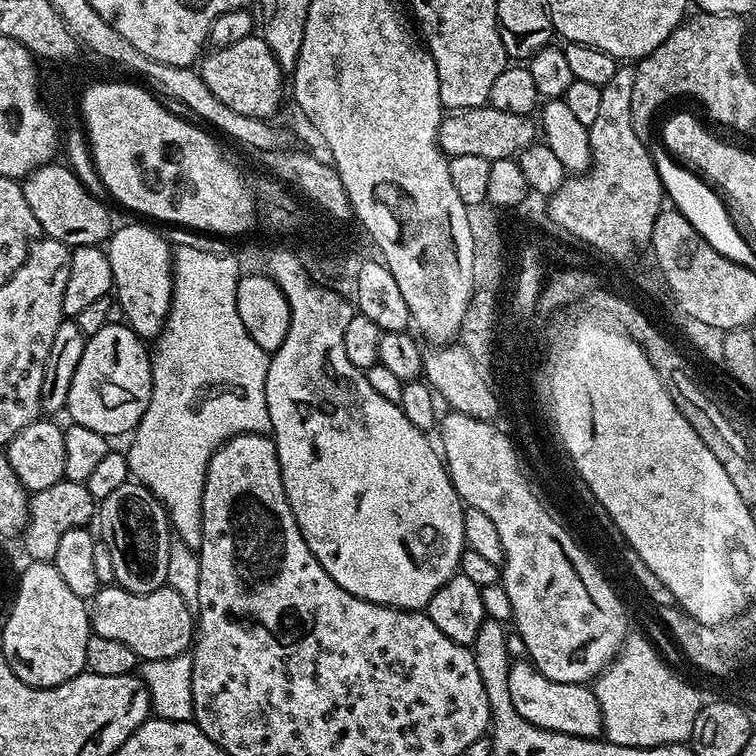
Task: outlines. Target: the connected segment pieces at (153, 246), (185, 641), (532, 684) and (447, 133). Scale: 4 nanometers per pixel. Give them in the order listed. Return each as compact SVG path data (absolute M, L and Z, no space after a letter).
M124 224L108 237L106 251L110 258L114 300L123 310L128 327L141 338L159 336L172 304L173 249L168 248L167 242L154 229L144 224Z
M101 586L90 601L90 628L102 638L114 638L122 646L130 646L141 661L161 660L185 655L194 643L194 612L188 603L170 586L154 590L150 594L134 594L119 586Z
M520 658L512 663L507 689L510 690L511 705L518 714L540 729L588 739L597 739L603 733L601 706L595 691L587 685L554 682L533 667L531 661Z
M491 106L482 108L461 108L452 110L441 119L438 130L440 151L451 158L471 154L487 160L510 160L519 157L526 146L537 143L538 124L532 116L510 114Z

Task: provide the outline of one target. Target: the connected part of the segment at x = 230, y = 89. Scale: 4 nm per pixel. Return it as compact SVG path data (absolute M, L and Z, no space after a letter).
M253 34L225 48L209 51L199 61L198 71L206 86L210 86L214 98L226 102L230 110L238 110L238 114L246 114L250 118L272 118L280 108L280 99L284 92L286 96L285 69L281 68L270 46L260 34Z

